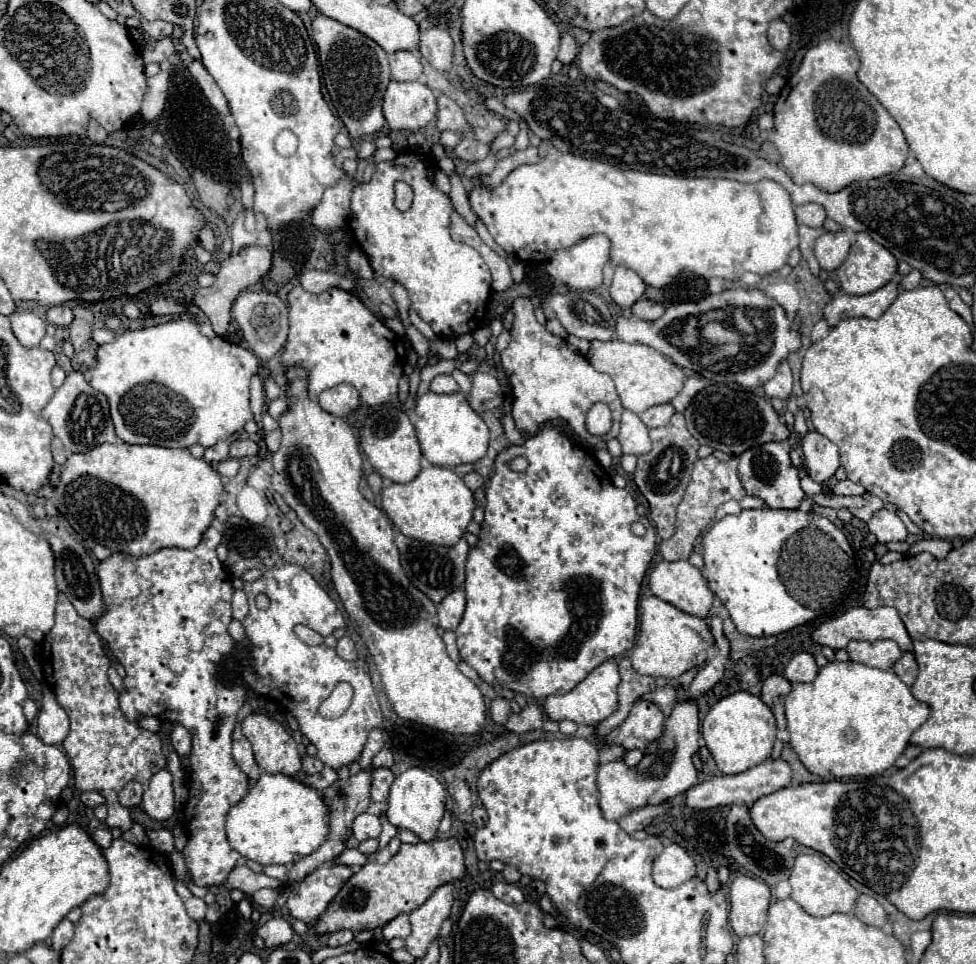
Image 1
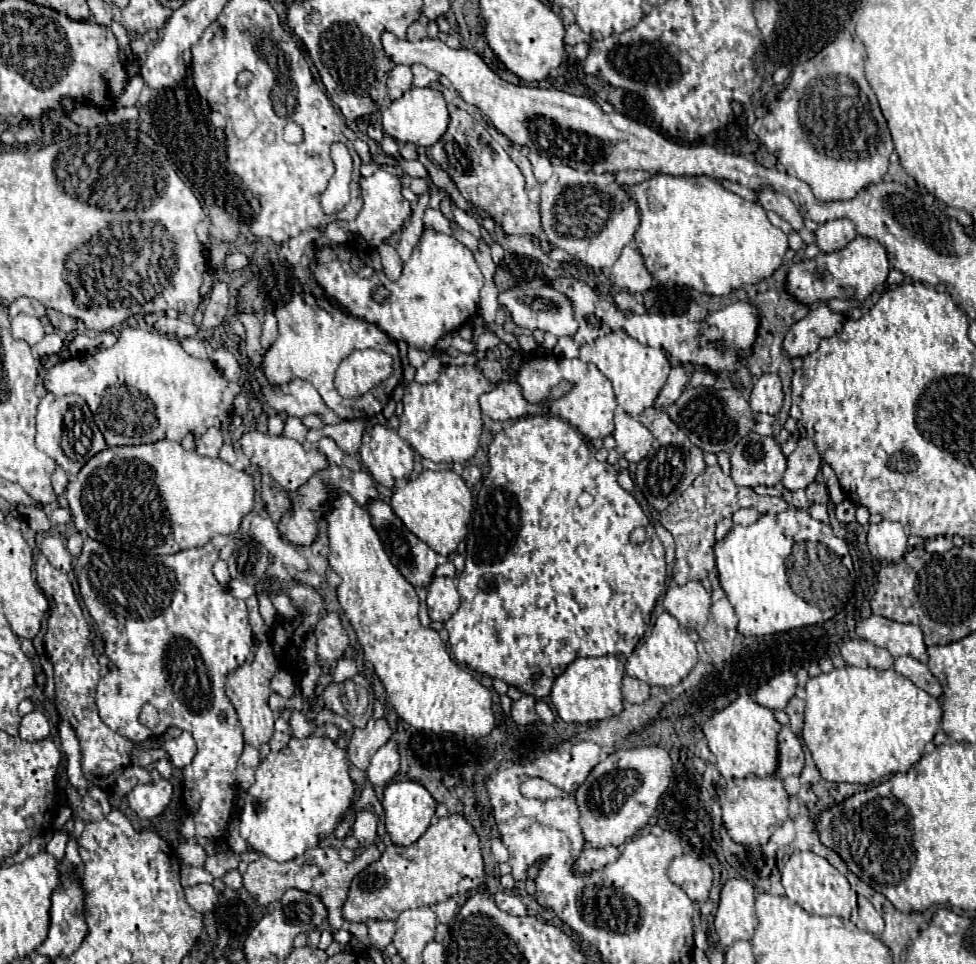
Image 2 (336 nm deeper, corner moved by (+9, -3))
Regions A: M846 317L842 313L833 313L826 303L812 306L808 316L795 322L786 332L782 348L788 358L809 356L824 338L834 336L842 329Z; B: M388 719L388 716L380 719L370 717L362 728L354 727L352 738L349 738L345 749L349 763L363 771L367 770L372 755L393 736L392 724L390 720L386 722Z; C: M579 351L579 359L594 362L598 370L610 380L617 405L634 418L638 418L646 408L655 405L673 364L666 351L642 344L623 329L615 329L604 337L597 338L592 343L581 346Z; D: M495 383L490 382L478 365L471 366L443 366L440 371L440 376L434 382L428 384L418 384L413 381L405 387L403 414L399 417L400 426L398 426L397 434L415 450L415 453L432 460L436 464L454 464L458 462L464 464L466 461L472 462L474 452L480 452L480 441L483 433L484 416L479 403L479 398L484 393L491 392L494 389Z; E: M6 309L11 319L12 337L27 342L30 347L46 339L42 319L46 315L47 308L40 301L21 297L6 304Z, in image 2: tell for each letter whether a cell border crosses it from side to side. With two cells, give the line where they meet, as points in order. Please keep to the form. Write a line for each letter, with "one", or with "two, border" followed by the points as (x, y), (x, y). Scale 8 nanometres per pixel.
A: one
B: one
C: one
D: one
E: two, border (10, 318), (20, 312), (33, 315), (41, 320)

